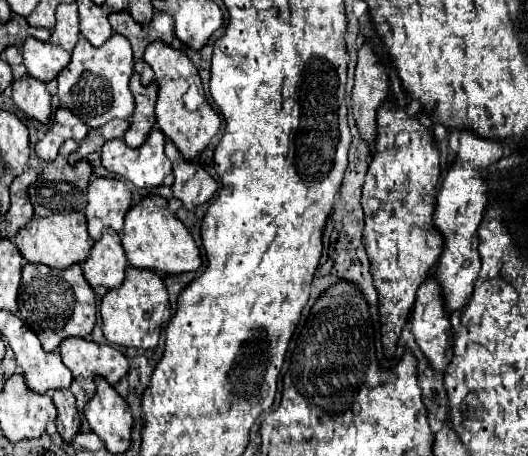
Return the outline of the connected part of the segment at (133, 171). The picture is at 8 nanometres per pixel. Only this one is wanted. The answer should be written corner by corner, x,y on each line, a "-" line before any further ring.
155,127
151,131
149,139
139,149
127,147
123,139
111,139
111,143
105,143
103,145
101,163
103,163
103,167
107,171
111,171
115,175
121,175
123,179
131,181
137,187
159,187
163,183
163,179
167,175
171,175
171,161
167,159
163,147
165,147
165,135

